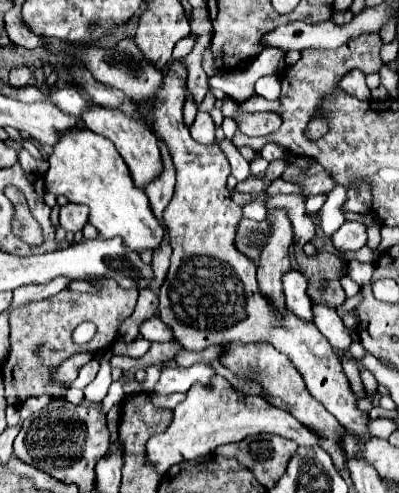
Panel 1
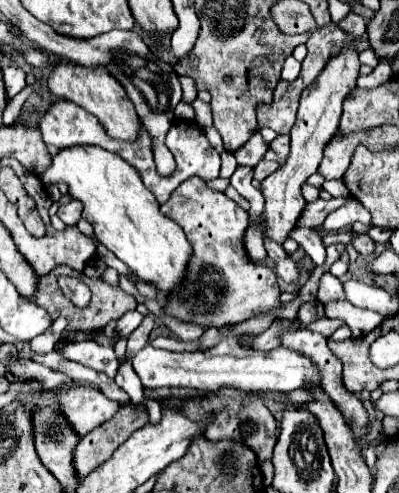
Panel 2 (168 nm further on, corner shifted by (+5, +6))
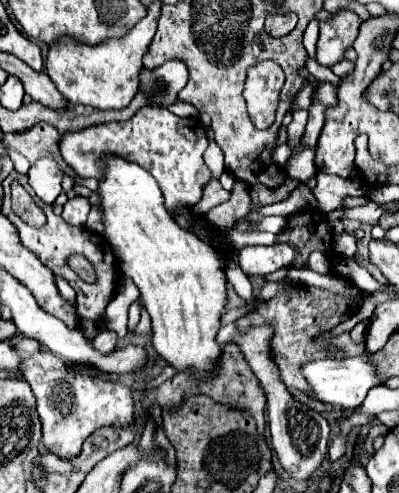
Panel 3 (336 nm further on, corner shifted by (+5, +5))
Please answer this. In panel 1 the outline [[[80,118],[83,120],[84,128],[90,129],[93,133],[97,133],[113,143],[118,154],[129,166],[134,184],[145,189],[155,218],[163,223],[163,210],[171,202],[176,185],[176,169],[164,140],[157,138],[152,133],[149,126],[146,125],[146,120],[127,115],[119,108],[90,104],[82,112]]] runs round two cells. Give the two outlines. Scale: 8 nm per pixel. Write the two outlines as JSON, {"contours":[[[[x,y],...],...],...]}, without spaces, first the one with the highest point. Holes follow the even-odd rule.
{"contours":[[[[90,104],[88,108],[85,108],[80,118],[83,120],[84,128],[90,129],[93,133],[97,133],[113,143],[118,154],[129,166],[129,172],[137,187],[145,188],[153,182],[153,179],[161,175],[164,166],[158,147],[158,138],[146,125],[146,120],[127,115],[119,108],[97,104]]],[[[158,138],[158,147],[164,166],[163,171],[161,172],[161,175],[157,176],[156,179],[153,179],[153,182],[149,183],[149,186],[145,186],[144,189],[149,198],[149,203],[155,214],[155,218],[163,223],[163,210],[165,210],[167,204],[171,202],[175,192],[176,169],[170,151],[164,140]]]]}

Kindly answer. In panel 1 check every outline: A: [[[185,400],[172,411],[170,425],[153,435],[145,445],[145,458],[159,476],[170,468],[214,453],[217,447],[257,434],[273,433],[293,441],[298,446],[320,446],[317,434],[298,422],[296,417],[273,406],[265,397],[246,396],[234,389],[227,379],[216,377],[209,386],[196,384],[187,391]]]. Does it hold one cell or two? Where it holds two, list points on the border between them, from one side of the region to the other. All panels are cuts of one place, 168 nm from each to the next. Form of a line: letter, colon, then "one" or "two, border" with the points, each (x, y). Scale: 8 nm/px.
A: one

